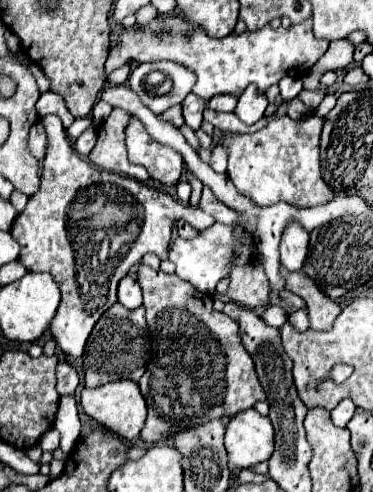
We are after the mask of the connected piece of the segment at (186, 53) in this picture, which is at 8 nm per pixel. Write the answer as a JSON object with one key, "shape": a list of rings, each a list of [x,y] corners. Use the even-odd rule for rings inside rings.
{"shape":[[[165,17],[165,19],[153,19],[147,27],[137,29],[127,27],[123,29],[117,47],[111,47],[104,72],[108,76],[111,71],[119,69],[121,65],[129,61],[161,61],[171,59],[177,61],[191,71],[197,73],[197,83],[193,87],[193,93],[203,97],[205,101],[215,95],[235,95],[239,97],[247,85],[257,85],[261,93],[265,93],[271,85],[279,83],[281,77],[303,77],[305,71],[309,71],[321,55],[327,51],[329,41],[315,39],[311,31],[311,21],[305,21],[301,25],[291,25],[289,29],[273,29],[271,25],[265,25],[263,29],[257,29],[253,33],[245,31],[241,35],[227,35],[223,39],[213,39],[201,29],[193,29],[191,25],[183,23],[177,17]]]}

